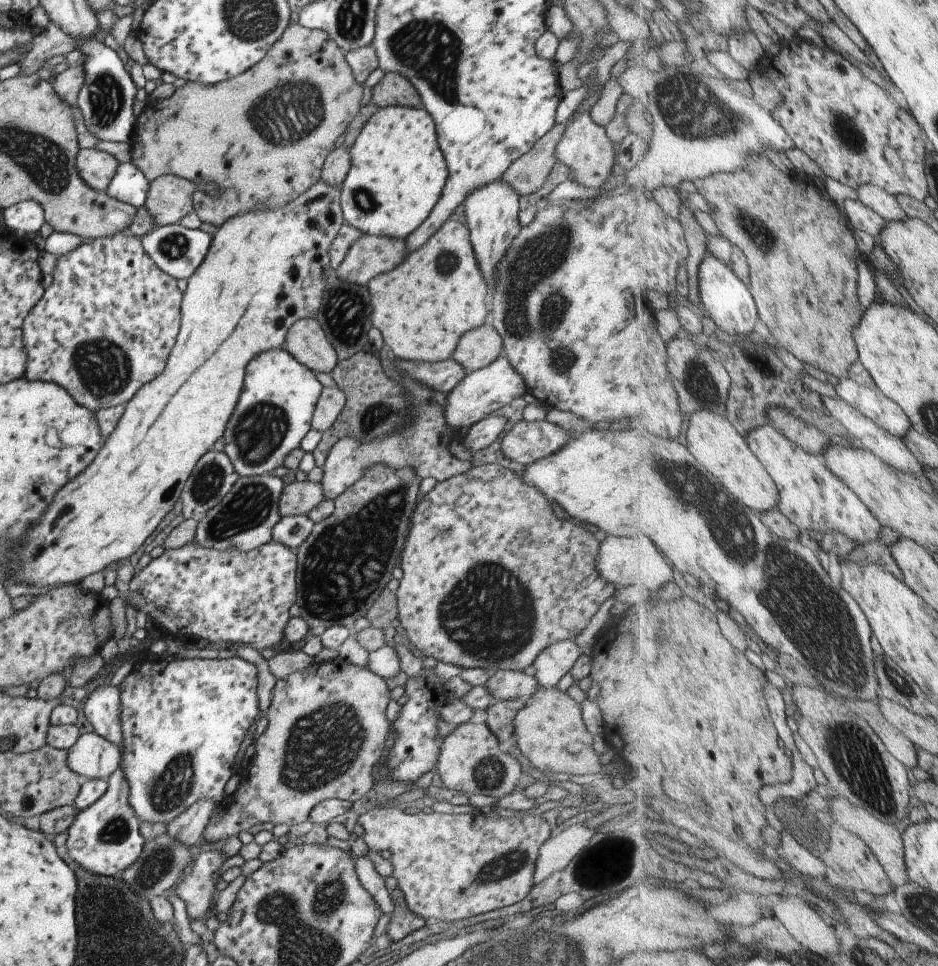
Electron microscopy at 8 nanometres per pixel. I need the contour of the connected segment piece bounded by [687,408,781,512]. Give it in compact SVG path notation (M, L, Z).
M699 408L690 416L687 426L687 442L691 448L691 454L709 470L723 480L723 484L749 508L767 512L777 509L781 496L781 490L777 482L770 476L769 470L762 464L745 442L745 438L739 434L739 430L725 418L720 412L711 412Z

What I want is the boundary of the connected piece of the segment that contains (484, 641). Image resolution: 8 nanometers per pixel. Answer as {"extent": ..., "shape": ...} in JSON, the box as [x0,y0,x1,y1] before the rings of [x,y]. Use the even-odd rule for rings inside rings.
{"extent":[396,464,617,672],"shape":[[[480,464],[470,467],[464,474],[451,476],[443,481],[437,481],[434,488],[419,497],[415,509],[410,517],[410,528],[405,538],[398,566],[401,567],[401,580],[396,589],[397,616],[399,626],[409,643],[418,653],[426,658],[433,658],[439,662],[450,663],[462,669],[481,668],[487,672],[495,670],[528,670],[539,652],[547,646],[563,640],[574,640],[587,628],[595,612],[610,602],[612,594],[617,594],[613,584],[601,580],[595,568],[595,556],[599,544],[595,542],[593,534],[584,530],[583,526],[573,524],[555,516],[543,492],[525,484],[521,476],[516,476],[513,470],[503,468],[499,464]]]}

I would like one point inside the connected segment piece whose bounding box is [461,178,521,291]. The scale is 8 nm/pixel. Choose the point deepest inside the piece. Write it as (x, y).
(491, 212)

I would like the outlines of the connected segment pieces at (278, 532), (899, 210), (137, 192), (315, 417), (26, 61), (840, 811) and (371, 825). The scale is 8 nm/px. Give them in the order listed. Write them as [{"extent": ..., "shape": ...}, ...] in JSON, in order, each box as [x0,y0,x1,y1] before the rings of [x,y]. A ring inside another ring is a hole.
[{"extent":[271,515,314,548],"shape":[[[306,515],[281,517],[271,528],[271,541],[286,548],[298,548],[311,533],[314,523]]]},{"extent":[858,184,908,223],"shape":[[[867,184],[865,187],[858,189],[858,194],[861,202],[880,216],[883,216],[887,223],[907,220],[908,215],[899,204],[896,196],[891,195],[884,189],[873,184]]]},{"extent":[106,161,148,208],"shape":[[[129,161],[119,165],[115,170],[115,174],[107,186],[106,194],[118,202],[138,208],[143,207],[147,188],[148,181],[141,174],[141,170],[135,168]]]},{"extent":[311,387,344,433],"shape":[[[323,387],[311,416],[311,429],[323,433],[339,416],[344,406],[344,395],[338,387]]]},{"extent":[18,23,77,75],"shape":[[[49,23],[44,30],[40,30],[33,36],[32,48],[27,56],[18,62],[19,75],[36,74],[45,60],[57,54],[66,54],[77,50],[77,44],[71,36],[67,36],[55,24]]]},{"extent":[831,797,910,887],"shape":[[[841,797],[839,800],[835,800],[831,807],[831,812],[832,816],[835,816],[836,823],[842,828],[847,828],[847,831],[857,834],[871,848],[871,851],[878,857],[894,886],[901,887],[910,882],[907,862],[905,862],[903,831],[898,830],[893,824],[888,824],[883,822],[883,820],[879,820],[879,818],[875,818],[867,810],[851,804],[847,798]]]},{"extent":[357,808,551,922],"shape":[[[375,808],[365,812],[359,816],[357,823],[363,829],[363,836],[361,836],[363,843],[369,849],[369,852],[375,853],[377,851],[386,850],[390,852],[391,856],[388,859],[391,866],[391,876],[397,881],[397,890],[405,899],[405,904],[409,911],[413,912],[417,917],[425,919],[435,919],[438,922],[453,922],[454,920],[461,920],[475,916],[475,914],[483,914],[492,910],[497,910],[516,902],[520,902],[525,898],[532,888],[532,878],[539,846],[547,840],[550,836],[551,826],[547,824],[546,820],[542,820],[539,816],[524,814],[523,816],[511,816],[505,818],[503,816],[487,817],[485,814],[478,813],[471,815],[463,814],[405,814],[399,808]]]}]

